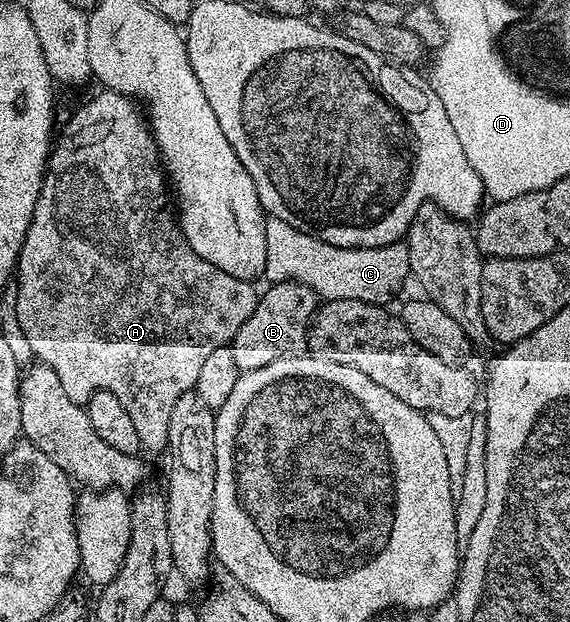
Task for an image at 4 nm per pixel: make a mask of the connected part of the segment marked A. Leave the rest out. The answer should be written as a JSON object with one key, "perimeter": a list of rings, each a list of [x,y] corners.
{"perimeter":[[[98,91],[98,94],[96,94],[91,101],[84,102],[83,105],[71,115],[70,122],[66,125],[66,133],[67,137],[62,137],[59,141],[57,138],[56,144],[53,146],[46,172],[42,179],[42,190],[40,191],[38,202],[34,208],[34,218],[30,220],[30,226],[28,227],[26,238],[22,244],[22,250],[18,256],[18,264],[16,266],[16,284],[18,287],[18,294],[16,295],[16,315],[18,316],[18,322],[24,331],[25,337],[28,339],[28,344],[32,347],[35,358],[37,358],[41,364],[52,367],[52,371],[56,371],[56,376],[59,377],[61,385],[64,386],[64,392],[67,393],[68,399],[72,399],[72,403],[85,406],[86,402],[90,399],[90,394],[96,391],[112,391],[112,395],[116,395],[116,399],[120,399],[120,404],[123,405],[124,411],[128,411],[133,425],[136,426],[136,435],[140,435],[140,443],[142,444],[143,450],[145,450],[147,454],[149,452],[161,454],[168,443],[168,418],[172,415],[172,406],[180,400],[180,395],[184,395],[193,390],[196,379],[200,376],[202,364],[208,359],[208,355],[212,355],[212,351],[216,351],[216,347],[229,345],[230,342],[234,340],[236,331],[240,331],[240,327],[244,327],[244,319],[248,319],[248,315],[252,315],[252,311],[256,307],[260,293],[259,290],[256,291],[253,289],[255,286],[251,284],[251,282],[241,281],[232,275],[224,275],[224,271],[220,271],[220,267],[212,267],[212,263],[200,259],[200,255],[196,255],[196,251],[192,251],[188,239],[182,233],[182,227],[178,223],[175,210],[172,208],[171,198],[168,196],[168,181],[164,176],[163,170],[160,168],[158,145],[154,141],[153,133],[150,132],[150,127],[147,118],[144,116],[143,110],[139,108],[131,98],[126,97],[123,93]]]}

